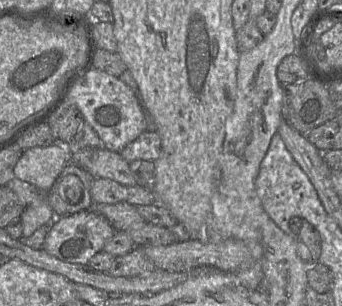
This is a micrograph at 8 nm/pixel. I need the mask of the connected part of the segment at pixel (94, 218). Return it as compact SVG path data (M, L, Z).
M92 210L57 217L49 224L42 250L63 262L87 265L95 254L103 251L115 232L105 217Z

